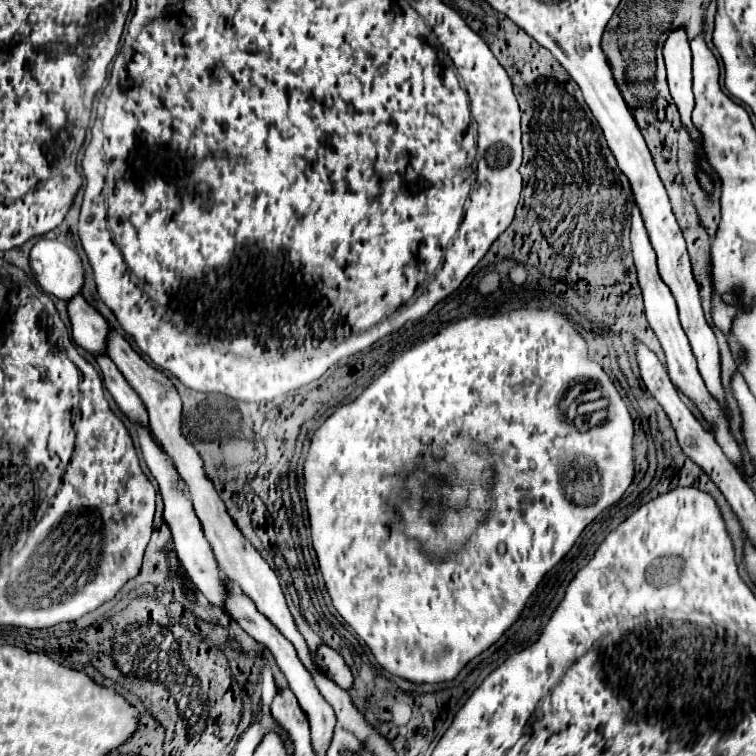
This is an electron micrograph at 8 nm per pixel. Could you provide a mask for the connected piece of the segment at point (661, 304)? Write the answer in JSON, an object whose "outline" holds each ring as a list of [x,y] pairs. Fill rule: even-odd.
{"outline":[[[634,206],[632,210],[632,232],[630,232],[630,238],[632,238],[632,256],[634,256],[634,264],[636,264],[636,270],[638,270],[638,282],[640,282],[640,288],[642,288],[642,294],[644,294],[644,306],[646,306],[646,318],[650,322],[650,328],[656,332],[662,348],[664,348],[664,354],[666,354],[666,370],[668,370],[668,376],[672,380],[672,384],[682,392],[686,394],[694,406],[700,410],[702,418],[712,426],[712,434],[714,434],[714,440],[720,444],[720,448],[724,450],[726,458],[736,466],[736,468],[742,468],[742,456],[744,456],[744,450],[740,446],[740,442],[736,440],[734,432],[730,430],[730,424],[728,424],[728,418],[726,414],[720,410],[718,402],[708,394],[704,382],[702,382],[702,376],[696,368],[696,358],[692,354],[692,348],[688,344],[688,338],[680,326],[680,320],[678,320],[678,308],[676,308],[676,302],[674,302],[674,296],[670,292],[670,288],[660,280],[660,274],[656,272],[656,254],[652,252],[652,244],[648,244],[648,234],[644,232],[644,222],[640,220],[640,212],[638,208]]]}

